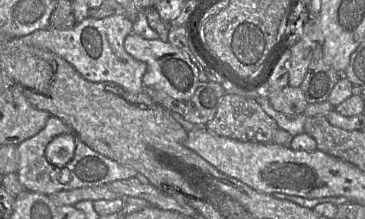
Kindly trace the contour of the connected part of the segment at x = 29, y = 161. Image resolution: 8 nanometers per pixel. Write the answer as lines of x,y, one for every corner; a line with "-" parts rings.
50,116
44,129
33,137
17,145
19,164
17,176
27,191
44,195
52,195
61,190
73,190
85,187
98,187
111,182
134,178
138,172
127,166
94,151
75,134
76,149
72,161
63,167
57,167
49,163
45,156
46,146
50,141
61,134
73,134
74,130
58,117

